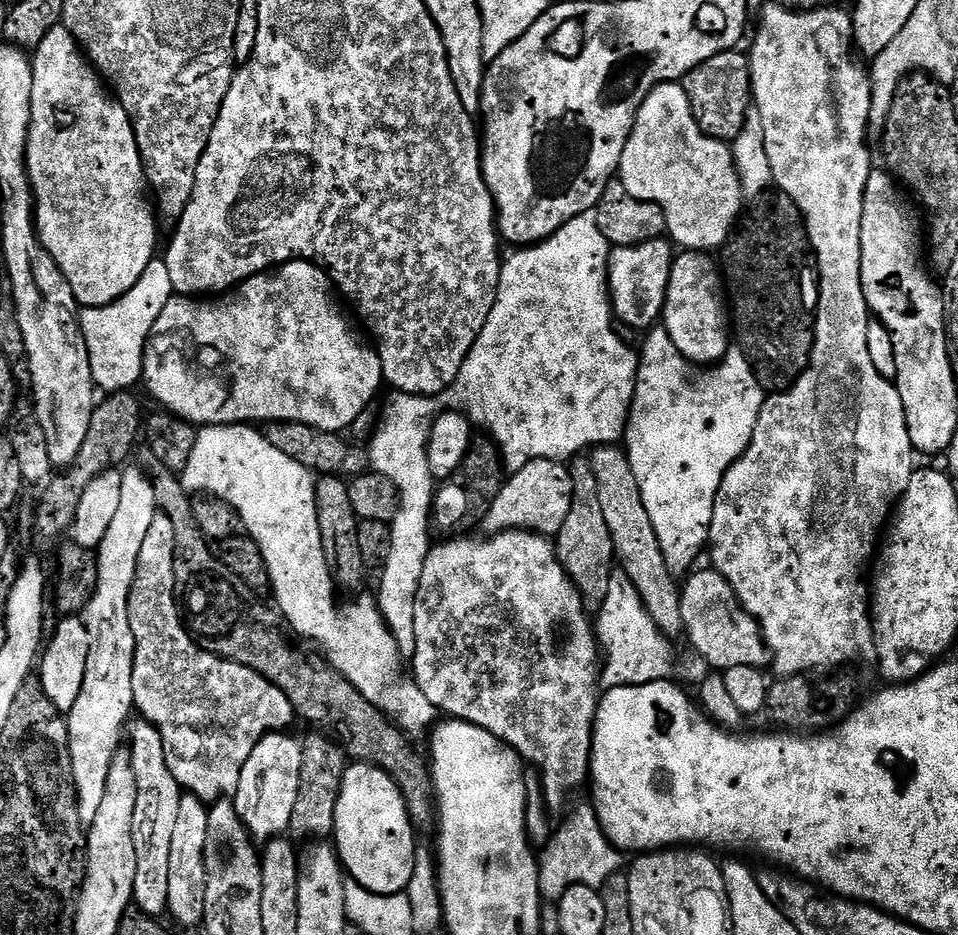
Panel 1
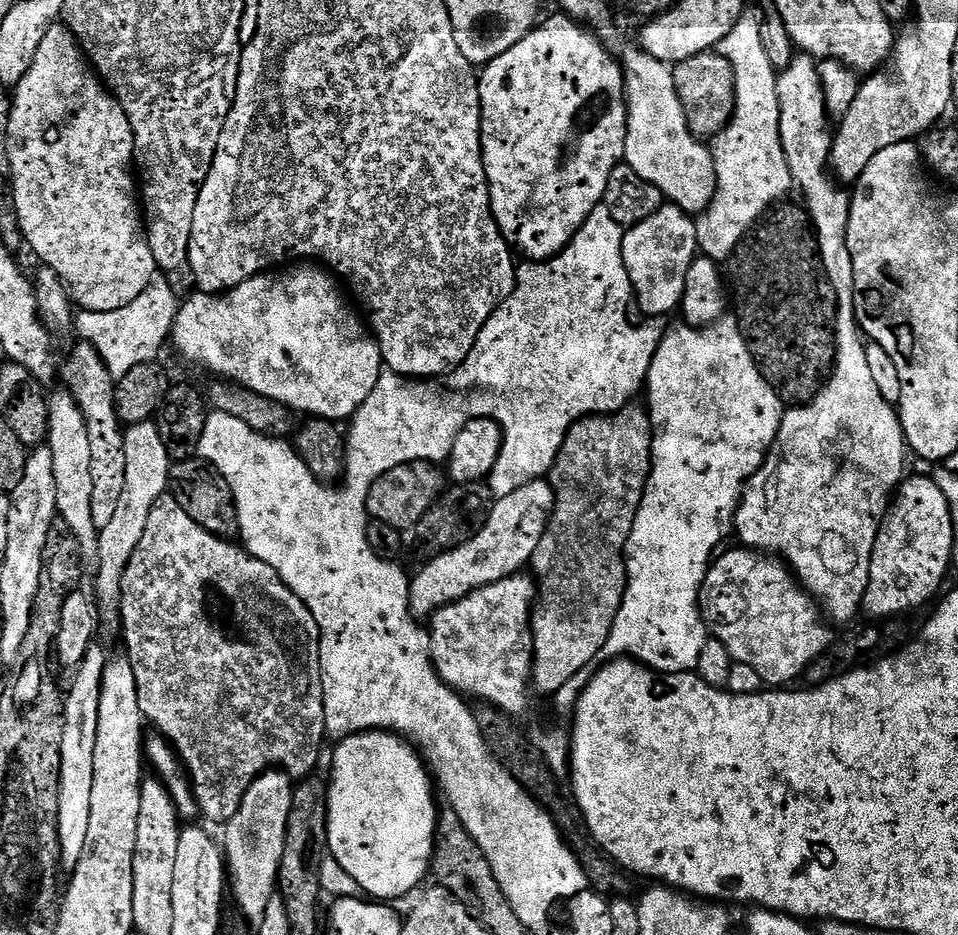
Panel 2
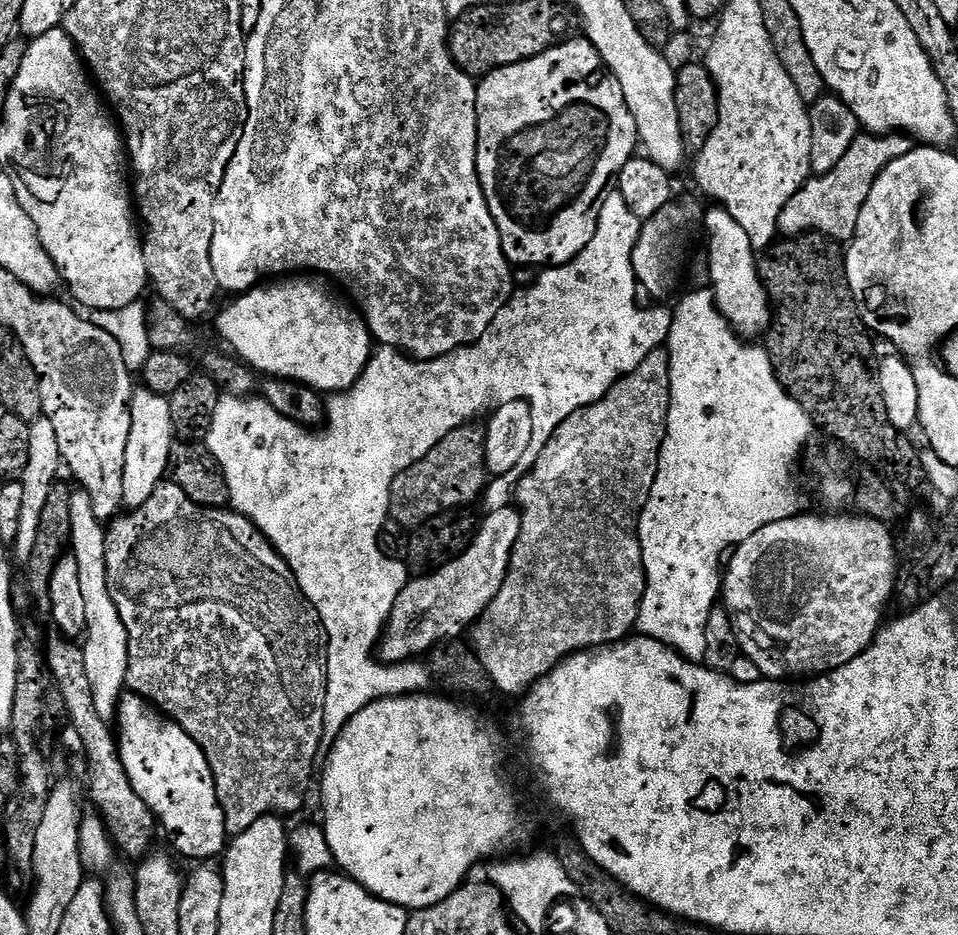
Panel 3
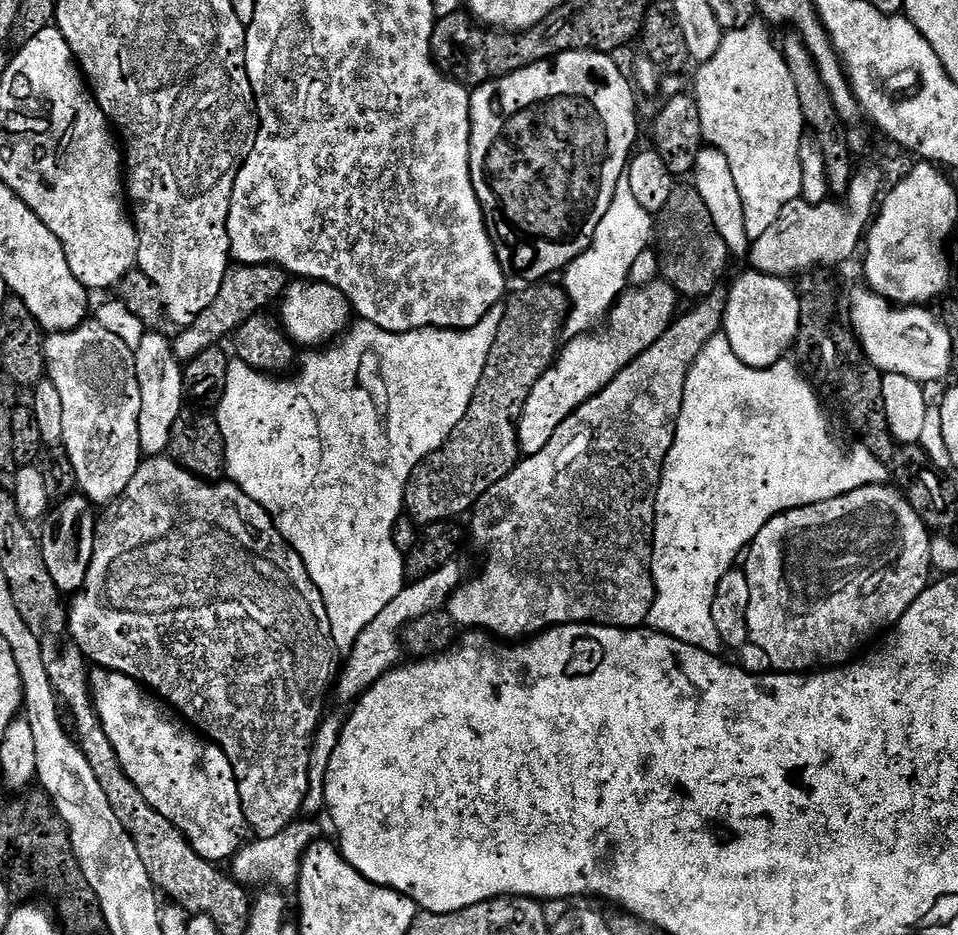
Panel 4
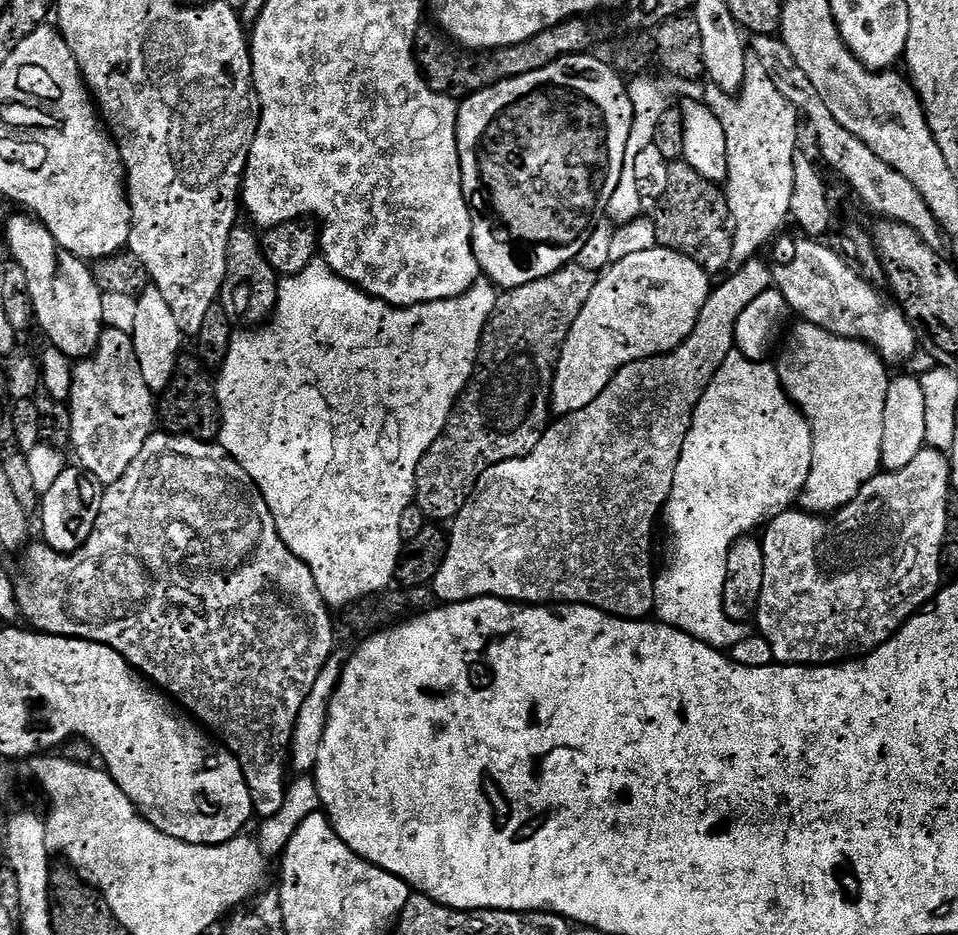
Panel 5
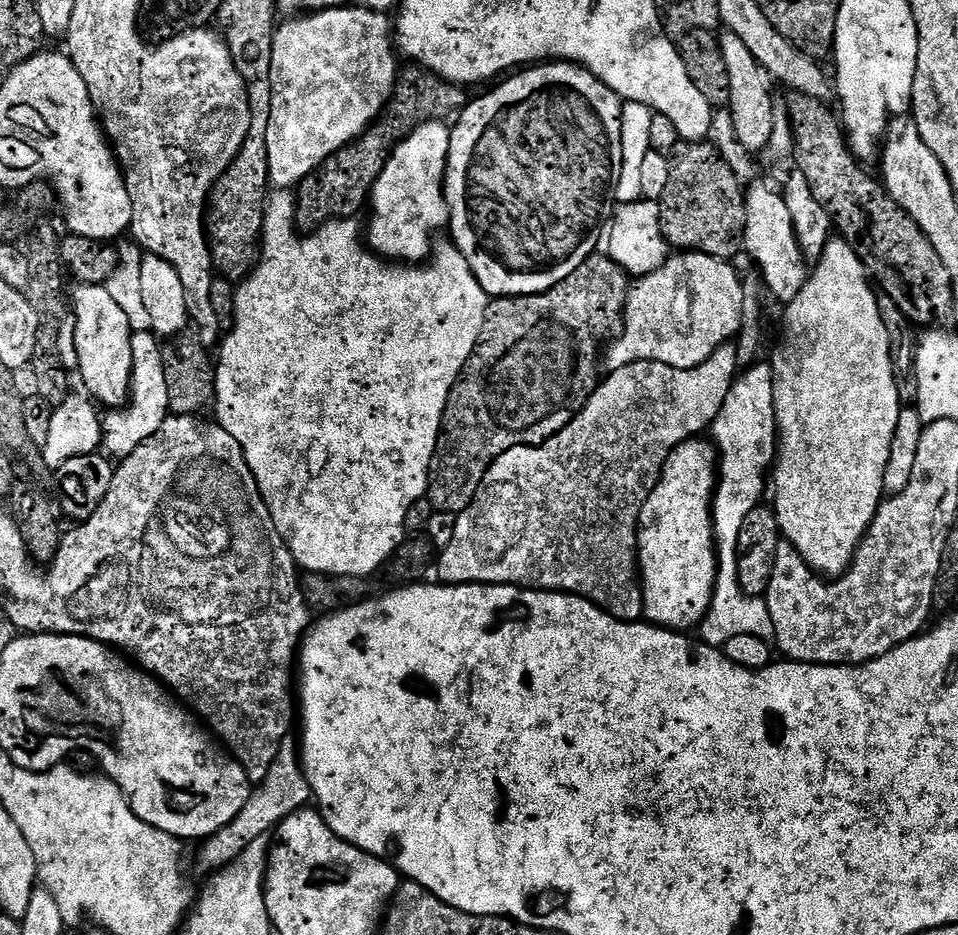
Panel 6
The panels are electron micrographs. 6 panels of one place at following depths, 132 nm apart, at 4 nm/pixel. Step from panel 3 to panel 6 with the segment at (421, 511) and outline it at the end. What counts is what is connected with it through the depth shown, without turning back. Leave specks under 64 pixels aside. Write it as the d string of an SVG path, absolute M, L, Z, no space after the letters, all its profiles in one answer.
M593 254L570 274L570 278L550 290L533 296L496 298L489 303L476 350L448 395L444 410L444 444L440 444L436 468L428 471L426 497L437 513L463 512L476 497L488 467L501 454L514 446L545 444L584 409L602 376L600 332L611 337L621 327L629 287L630 277L624 269L607 254Z

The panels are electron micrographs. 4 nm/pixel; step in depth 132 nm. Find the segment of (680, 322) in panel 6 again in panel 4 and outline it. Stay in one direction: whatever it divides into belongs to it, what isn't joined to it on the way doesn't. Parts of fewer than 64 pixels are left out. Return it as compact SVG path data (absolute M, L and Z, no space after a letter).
M660 278L629 287L608 313L605 332L573 336L564 349L559 349L552 367L534 382L520 419L516 421L516 437L524 456L538 454L538 450L550 442L554 430L562 426L578 406L601 392L630 361L641 356L662 338L662 334L666 334L678 315L676 300L676 289Z

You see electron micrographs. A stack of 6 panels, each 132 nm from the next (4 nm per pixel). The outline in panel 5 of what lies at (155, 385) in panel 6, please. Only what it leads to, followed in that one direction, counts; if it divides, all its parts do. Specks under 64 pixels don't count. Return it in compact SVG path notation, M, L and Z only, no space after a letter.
M105 327L100 335L96 351L91 356L81 359L73 367L73 388L70 399L72 412L71 451L76 451L79 467L94 474L105 486L118 482L122 474L138 458L142 446L147 442L158 424L158 404L154 394L146 386L146 378L142 378L142 366L138 362L138 354L134 350L134 342L129 333Z

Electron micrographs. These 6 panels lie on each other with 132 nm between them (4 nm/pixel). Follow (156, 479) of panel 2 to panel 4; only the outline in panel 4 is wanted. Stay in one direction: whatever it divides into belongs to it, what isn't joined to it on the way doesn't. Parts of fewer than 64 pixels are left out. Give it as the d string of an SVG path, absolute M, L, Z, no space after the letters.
M145 331L142 342L135 348L136 373L138 374L138 390L142 392L142 410L138 414L138 438L140 450L145 457L163 456L169 451L168 443L172 437L172 427L178 414L185 411L186 393L184 391L184 369L181 361L177 360L172 349L172 340L163 336L163 331Z

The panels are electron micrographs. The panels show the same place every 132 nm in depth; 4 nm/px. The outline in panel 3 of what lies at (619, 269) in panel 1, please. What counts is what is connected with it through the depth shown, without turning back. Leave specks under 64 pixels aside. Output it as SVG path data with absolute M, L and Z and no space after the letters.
M677 195L666 206L662 206L662 210L658 210L658 214L654 214L649 220L641 223L638 242L634 246L634 254L632 255L632 265L637 285L647 290L649 297L668 296L675 290L676 283L680 280L680 271L684 268L684 255L688 252L688 239L692 236L688 227L691 224L699 225L704 219L704 213L705 209L700 208L699 202L694 197Z

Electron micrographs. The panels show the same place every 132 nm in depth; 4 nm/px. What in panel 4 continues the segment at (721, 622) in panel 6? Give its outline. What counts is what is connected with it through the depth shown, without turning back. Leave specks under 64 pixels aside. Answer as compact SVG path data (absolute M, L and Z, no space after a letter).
M717 334L706 342L686 378L674 446L670 446L670 454L666 454L656 495L656 525L652 539L656 597L647 627L704 652L716 654L722 648L712 613L718 582L722 582L724 575L741 559L742 553L770 518L791 508L814 506L850 494L850 490L862 486L888 484L890 480L889 468L868 448L857 446L853 452L847 452L832 437L828 416L815 390L789 362L785 358L769 368L751 368L734 354L728 337Z

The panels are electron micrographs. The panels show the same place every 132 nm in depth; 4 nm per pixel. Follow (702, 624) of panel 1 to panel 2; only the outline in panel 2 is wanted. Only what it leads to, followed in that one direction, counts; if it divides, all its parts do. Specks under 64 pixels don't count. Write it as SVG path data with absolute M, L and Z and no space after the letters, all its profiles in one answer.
M736 546L733 552L713 559L700 591L700 614L709 633L726 646L735 663L758 670L764 685L776 690L795 685L792 683L800 680L807 668L825 655L832 644L833 629L827 623L820 624L821 609L807 592L798 587L791 571L779 559L743 546Z

